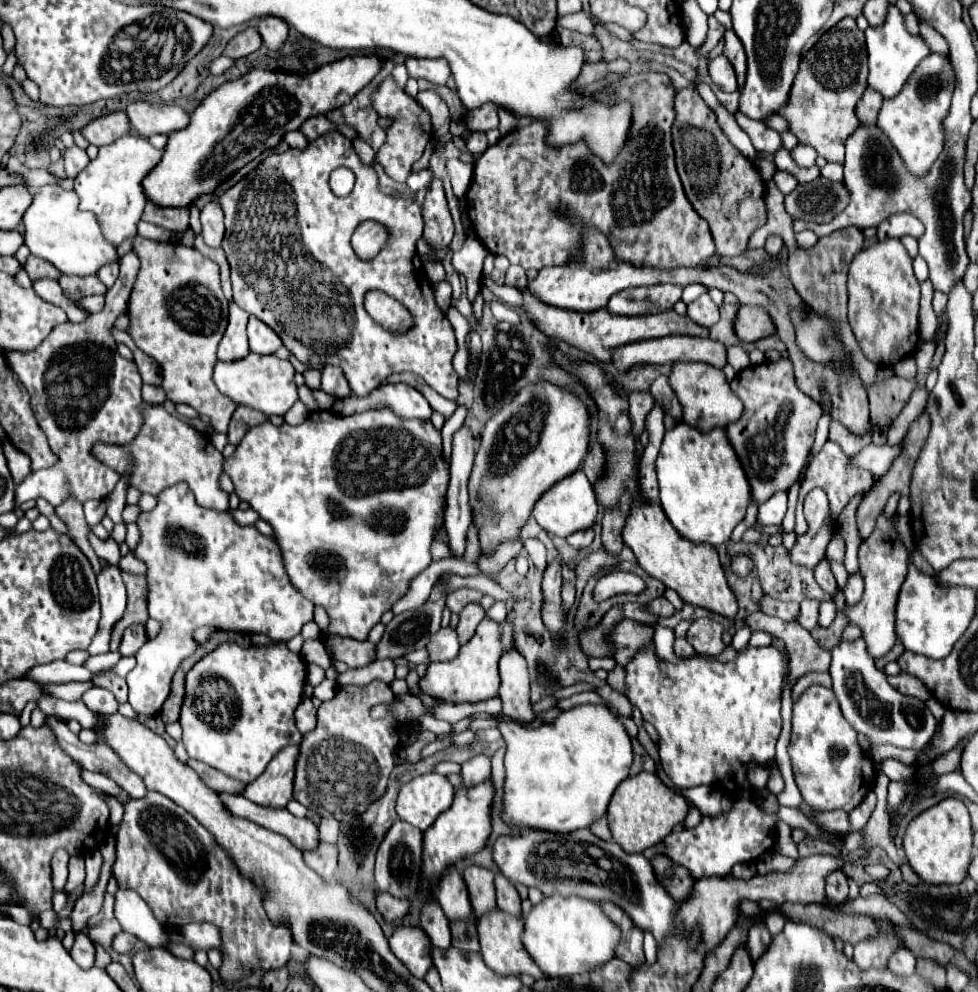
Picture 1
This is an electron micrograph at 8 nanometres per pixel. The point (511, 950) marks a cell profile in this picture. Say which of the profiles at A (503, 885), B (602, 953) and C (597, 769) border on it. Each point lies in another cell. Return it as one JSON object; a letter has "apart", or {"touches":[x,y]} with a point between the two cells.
{"A":{"touches":[508,913]},"B":{"touches":[528,952]},"C":"apart"}

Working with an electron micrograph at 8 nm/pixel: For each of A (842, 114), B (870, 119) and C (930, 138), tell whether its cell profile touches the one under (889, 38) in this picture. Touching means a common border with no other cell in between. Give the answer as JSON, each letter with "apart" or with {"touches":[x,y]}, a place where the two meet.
{"A":{"touches":[867,58]},"B":{"touches":[876,91]},"C":{"touches":[908,77]}}

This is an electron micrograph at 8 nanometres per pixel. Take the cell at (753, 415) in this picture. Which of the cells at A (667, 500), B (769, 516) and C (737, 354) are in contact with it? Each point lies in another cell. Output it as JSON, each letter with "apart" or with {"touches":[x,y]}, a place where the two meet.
{"A":{"touches":[741,463]},"B":{"touches":[772,495]},"C":{"touches":[743,368]}}

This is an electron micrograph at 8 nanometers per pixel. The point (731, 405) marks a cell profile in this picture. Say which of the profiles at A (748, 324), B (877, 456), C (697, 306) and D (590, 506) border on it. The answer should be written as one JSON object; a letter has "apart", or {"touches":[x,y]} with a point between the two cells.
{"A":"apart","B":"apart","C":"apart","D":"apart"}

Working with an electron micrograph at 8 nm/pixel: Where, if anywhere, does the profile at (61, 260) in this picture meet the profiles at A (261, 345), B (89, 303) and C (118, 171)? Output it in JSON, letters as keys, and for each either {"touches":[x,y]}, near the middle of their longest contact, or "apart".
{"A":"apart","B":"apart","C":{"touches":[95,217]}}

